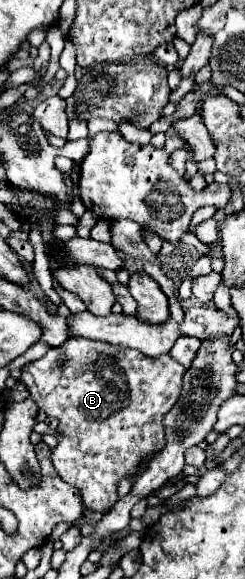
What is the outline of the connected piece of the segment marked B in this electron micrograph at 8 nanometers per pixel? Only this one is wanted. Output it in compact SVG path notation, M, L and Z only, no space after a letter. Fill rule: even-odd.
M78 337L68 339L62 347L52 347L46 357L22 367L20 381L28 387L30 397L38 403L38 409L42 409L48 417L56 417L60 421L56 433L58 444L52 450L54 469L66 483L78 489L86 509L106 513L108 505L114 505L118 501L118 481L136 471L146 455L162 451L162 447L166 445L164 415L180 397L184 371L184 365L180 365L168 353L160 355L158 359L150 359L140 351L128 347ZM50 367L54 367L54 381L50 373L50 383L46 387L40 387L40 383L36 383L36 373L48 371Z

